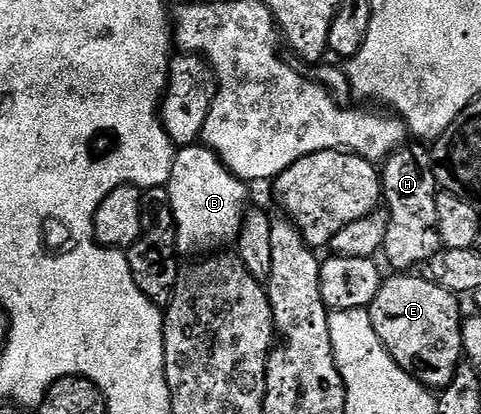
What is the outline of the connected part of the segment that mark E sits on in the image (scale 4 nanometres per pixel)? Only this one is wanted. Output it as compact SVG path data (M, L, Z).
M399 272L394 276L384 277L383 285L380 286L377 296L369 307L373 328L381 344L385 344L389 356L393 356L398 366L405 368L405 372L412 374L421 385L428 388L442 388L449 384L449 380L453 380L455 370L461 365L461 359L464 357L463 322L461 317L459 318L460 299L430 278L426 276L414 278L415 276L411 272Z

